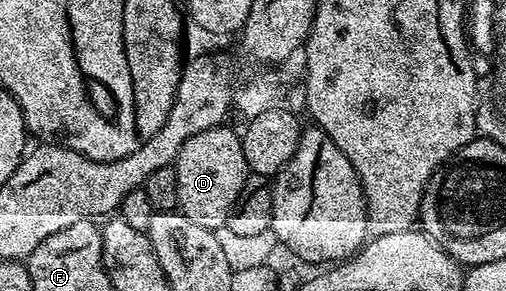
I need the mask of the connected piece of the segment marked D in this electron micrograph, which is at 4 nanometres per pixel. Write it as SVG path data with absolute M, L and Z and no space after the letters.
M228 126L202 130L202 134L194 134L186 146L182 146L174 167L178 178L179 211L190 218L190 222L198 222L198 226L223 229L250 175L240 136L232 133Z

